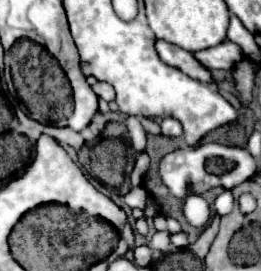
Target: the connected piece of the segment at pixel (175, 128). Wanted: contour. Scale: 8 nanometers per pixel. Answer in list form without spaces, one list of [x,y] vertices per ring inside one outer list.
[[[174,117],[160,119],[160,127],[162,127],[162,135],[166,135],[166,137],[180,137],[182,135],[182,125]]]

